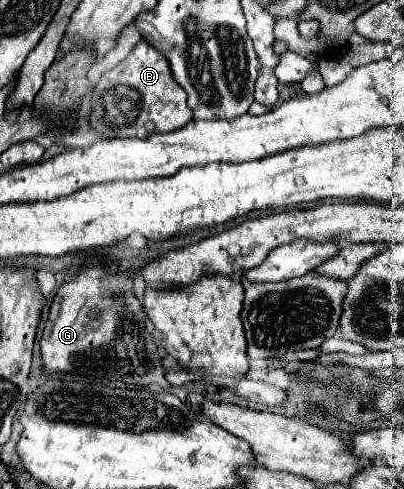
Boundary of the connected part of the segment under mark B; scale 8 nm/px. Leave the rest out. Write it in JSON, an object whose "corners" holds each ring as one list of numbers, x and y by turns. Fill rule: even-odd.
{"corners":[[140,40,140,44,128,54,128,58,122,60,116,68,104,72,100,82,94,86,90,124,94,130,102,132,104,138,148,138,156,132,178,130,188,122,192,122,192,110,186,104,186,92,182,90,182,86,178,86,178,82,174,82,166,56,154,50,146,40]]}

